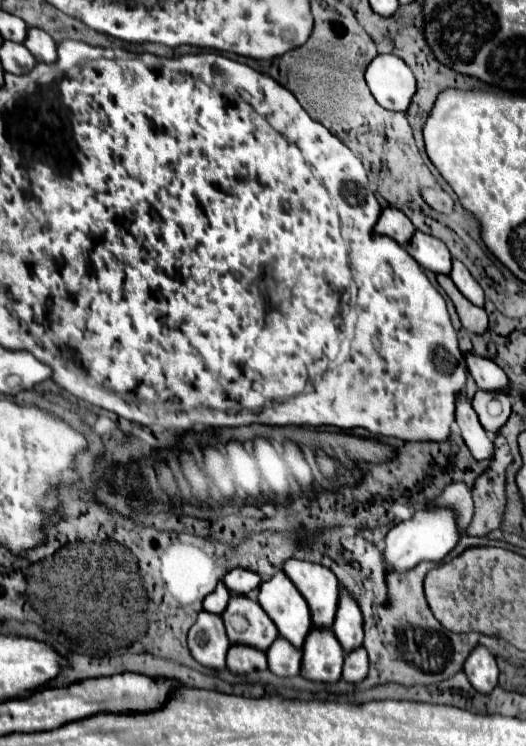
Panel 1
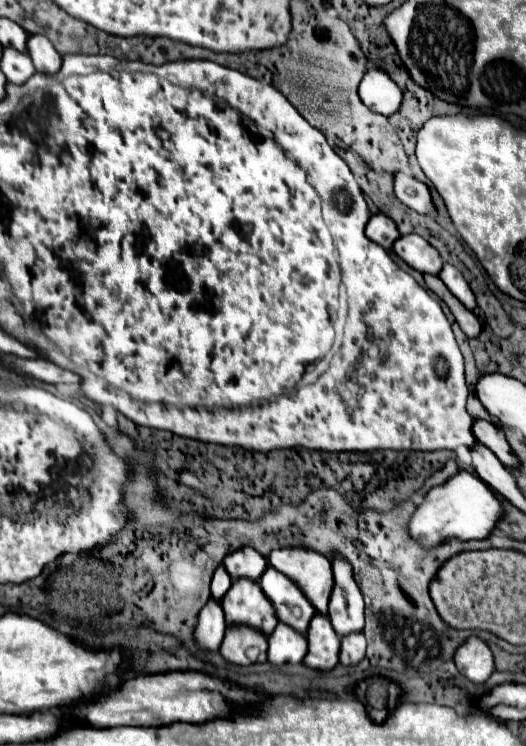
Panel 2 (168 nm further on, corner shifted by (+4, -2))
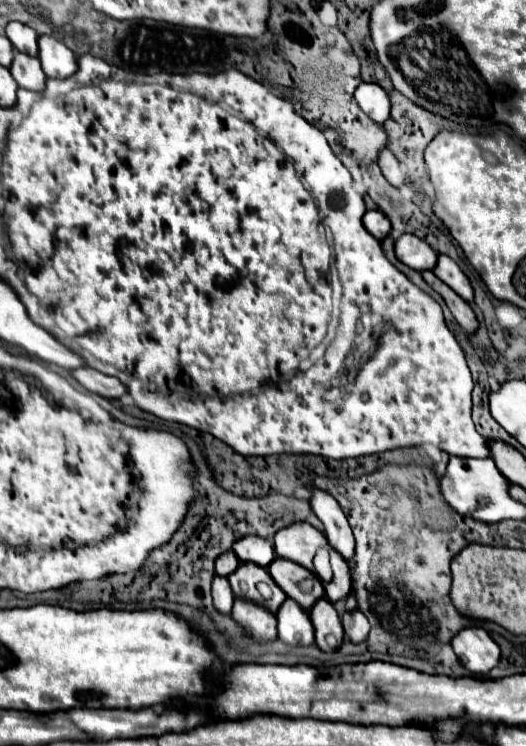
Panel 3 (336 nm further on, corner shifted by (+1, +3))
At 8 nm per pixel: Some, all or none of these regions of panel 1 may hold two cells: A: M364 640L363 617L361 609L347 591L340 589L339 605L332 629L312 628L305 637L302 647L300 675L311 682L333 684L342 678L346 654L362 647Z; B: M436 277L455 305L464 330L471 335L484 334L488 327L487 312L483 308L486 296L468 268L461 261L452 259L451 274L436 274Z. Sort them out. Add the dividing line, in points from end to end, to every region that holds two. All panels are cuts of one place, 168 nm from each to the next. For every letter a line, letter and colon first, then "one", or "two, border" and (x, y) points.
A: two, border (332, 629), (331, 631), (345, 654)
B: two, border (447, 275), (455, 287), (468, 300), (482, 307)

